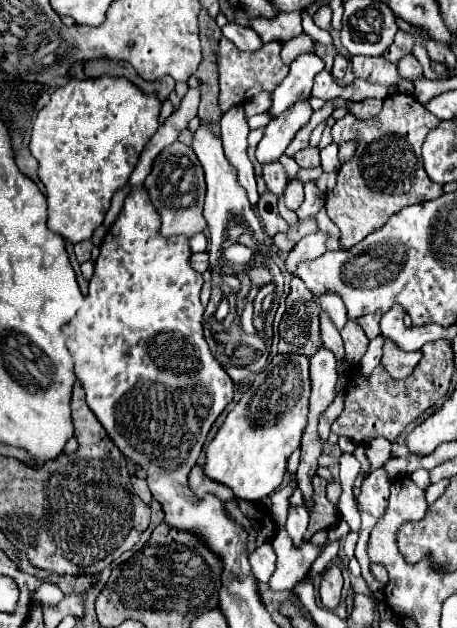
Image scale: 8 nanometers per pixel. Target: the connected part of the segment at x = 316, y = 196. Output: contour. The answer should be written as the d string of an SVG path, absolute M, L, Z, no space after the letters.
M309 181L309 183L305 183L305 201L303 201L303 205L295 213L301 219L315 217L315 213L319 213L323 209L323 201L325 201L325 195Z

